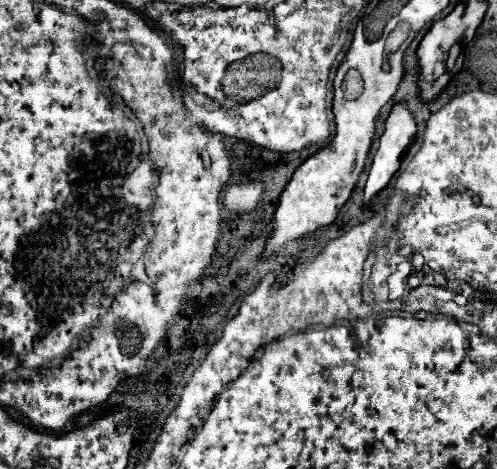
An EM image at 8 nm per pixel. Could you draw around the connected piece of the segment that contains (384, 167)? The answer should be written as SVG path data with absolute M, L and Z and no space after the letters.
M396 105L390 117L386 119L382 137L378 139L378 151L374 155L368 183L364 187L362 207L368 207L372 197L376 197L378 191L382 191L392 179L392 175L398 171L400 157L404 149L412 143L414 133L416 133L416 123L412 113L404 105Z

